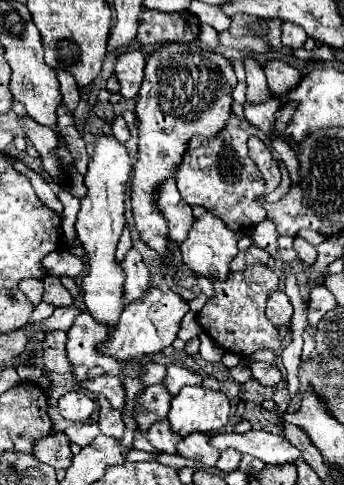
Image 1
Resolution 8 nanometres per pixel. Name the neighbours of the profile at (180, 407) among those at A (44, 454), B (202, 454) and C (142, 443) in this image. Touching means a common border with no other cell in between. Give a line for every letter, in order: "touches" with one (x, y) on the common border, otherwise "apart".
A: apart
B: touches (195, 431)
C: apart

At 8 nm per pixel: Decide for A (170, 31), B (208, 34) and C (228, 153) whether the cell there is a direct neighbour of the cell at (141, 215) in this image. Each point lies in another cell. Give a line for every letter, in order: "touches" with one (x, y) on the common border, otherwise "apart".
A: touches (176, 42)
B: touches (205, 48)
C: touches (186, 150)

